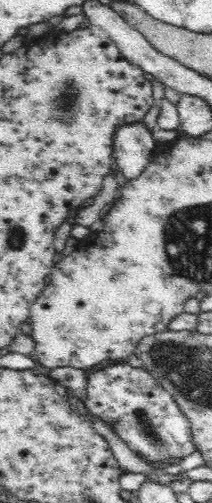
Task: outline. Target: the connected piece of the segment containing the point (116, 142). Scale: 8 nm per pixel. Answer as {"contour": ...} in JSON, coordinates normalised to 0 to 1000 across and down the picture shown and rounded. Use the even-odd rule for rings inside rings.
{"contour":[[[679,245],[566,250],[533,278],[538,318],[557,336],[599,356],[637,356],[670,346],[722,308],[741,282]]]}

